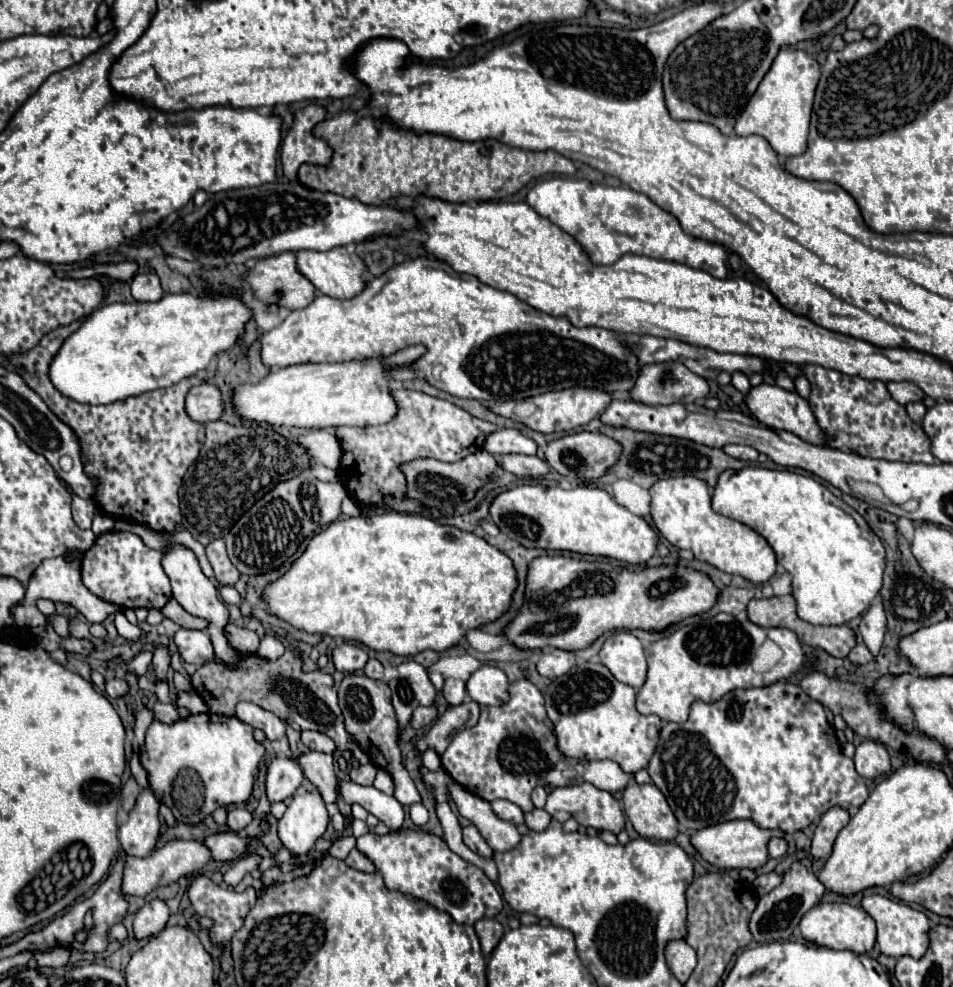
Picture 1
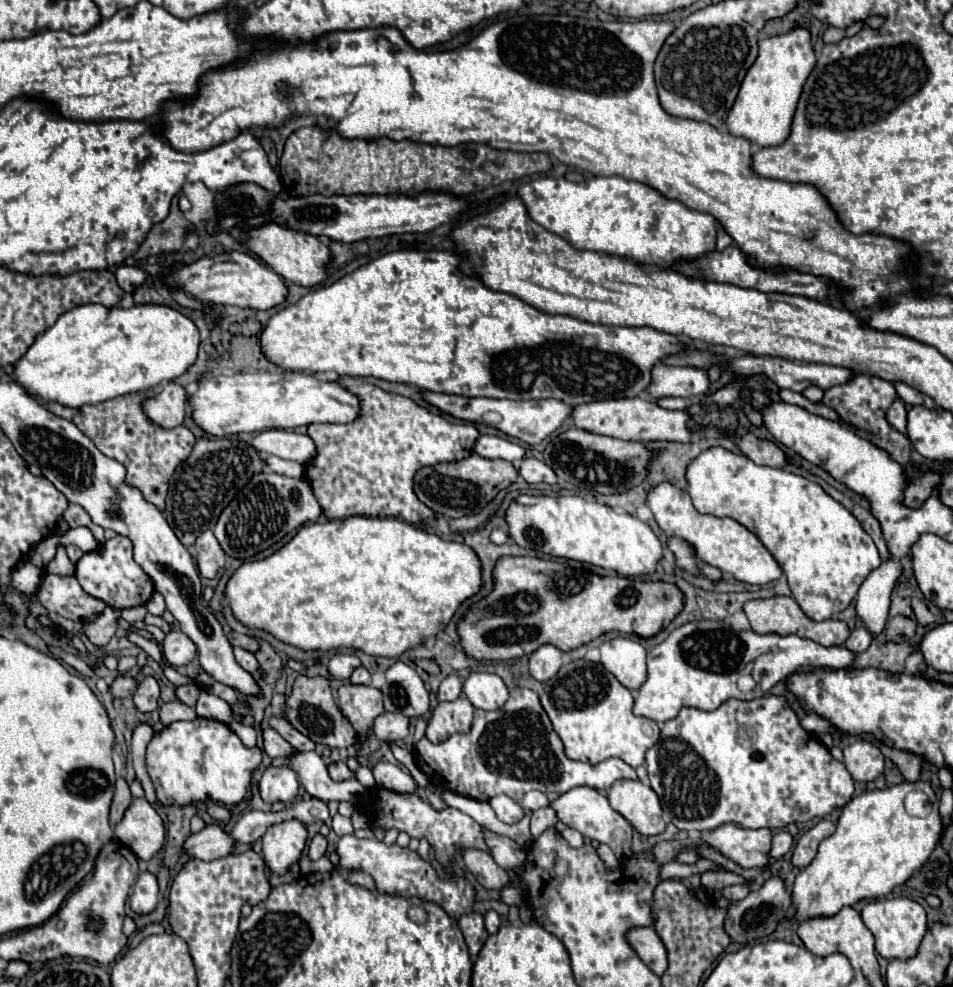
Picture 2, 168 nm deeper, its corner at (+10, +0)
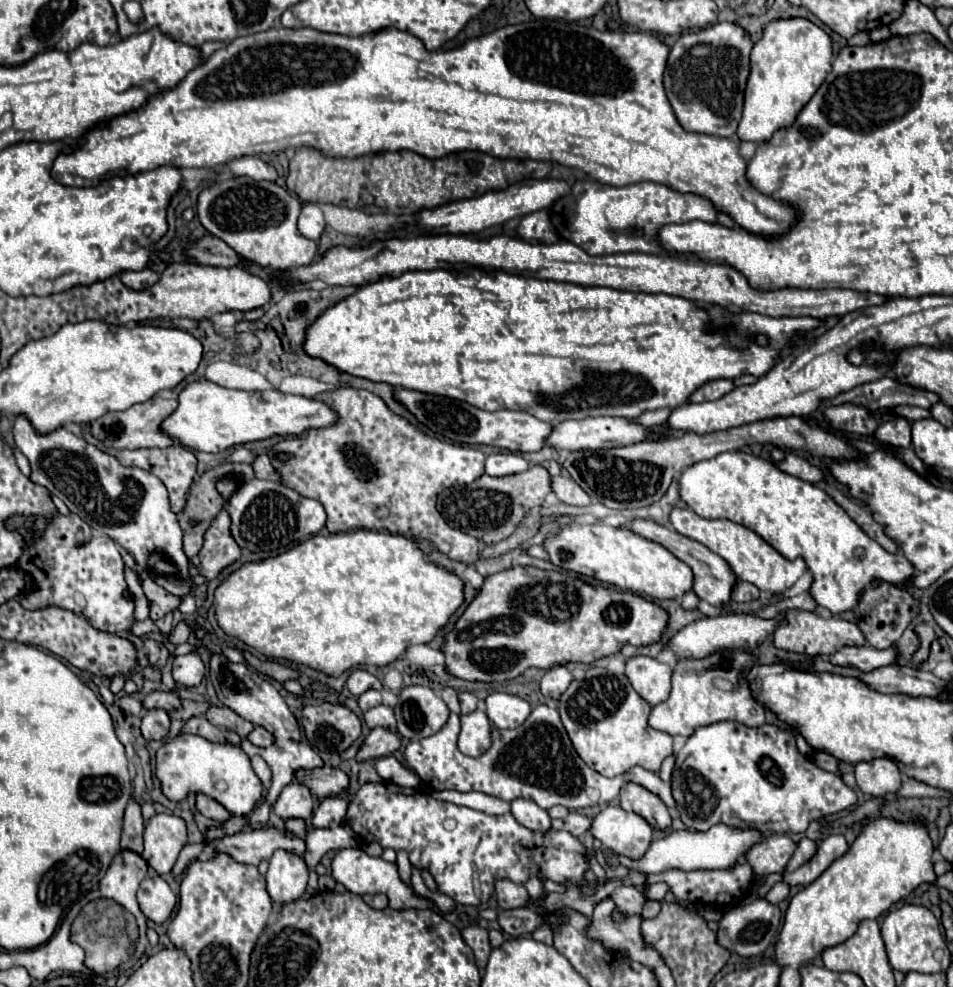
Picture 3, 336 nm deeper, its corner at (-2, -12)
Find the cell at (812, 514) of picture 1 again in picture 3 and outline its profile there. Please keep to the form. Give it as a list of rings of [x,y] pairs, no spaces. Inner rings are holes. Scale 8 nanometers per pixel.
[[[724,452],[712,460],[702,460],[682,472],[680,496],[688,504],[688,508],[694,510],[700,518],[732,520],[754,530],[784,558],[802,558],[814,576],[810,594],[814,596],[818,606],[828,608],[832,614],[844,614],[854,610],[860,602],[862,590],[874,580],[900,584],[912,576],[912,566],[902,554],[890,554],[878,542],[866,536],[866,532],[846,514],[846,510],[840,508],[824,490],[780,472],[772,462],[764,458],[756,458],[744,452]]]

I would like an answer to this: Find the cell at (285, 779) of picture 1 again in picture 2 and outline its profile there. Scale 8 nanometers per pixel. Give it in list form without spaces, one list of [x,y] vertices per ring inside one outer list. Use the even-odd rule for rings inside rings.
[[[270,766],[260,780],[260,796],[264,802],[292,802],[298,794],[298,776],[288,766]]]

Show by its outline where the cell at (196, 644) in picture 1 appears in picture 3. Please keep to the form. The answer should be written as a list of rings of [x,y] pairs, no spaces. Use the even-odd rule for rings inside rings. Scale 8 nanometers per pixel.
[[[196,652],[174,658],[172,674],[174,674],[174,680],[180,686],[188,686],[188,688],[198,686],[204,678],[204,672],[206,672],[206,666],[204,666],[202,658]]]

